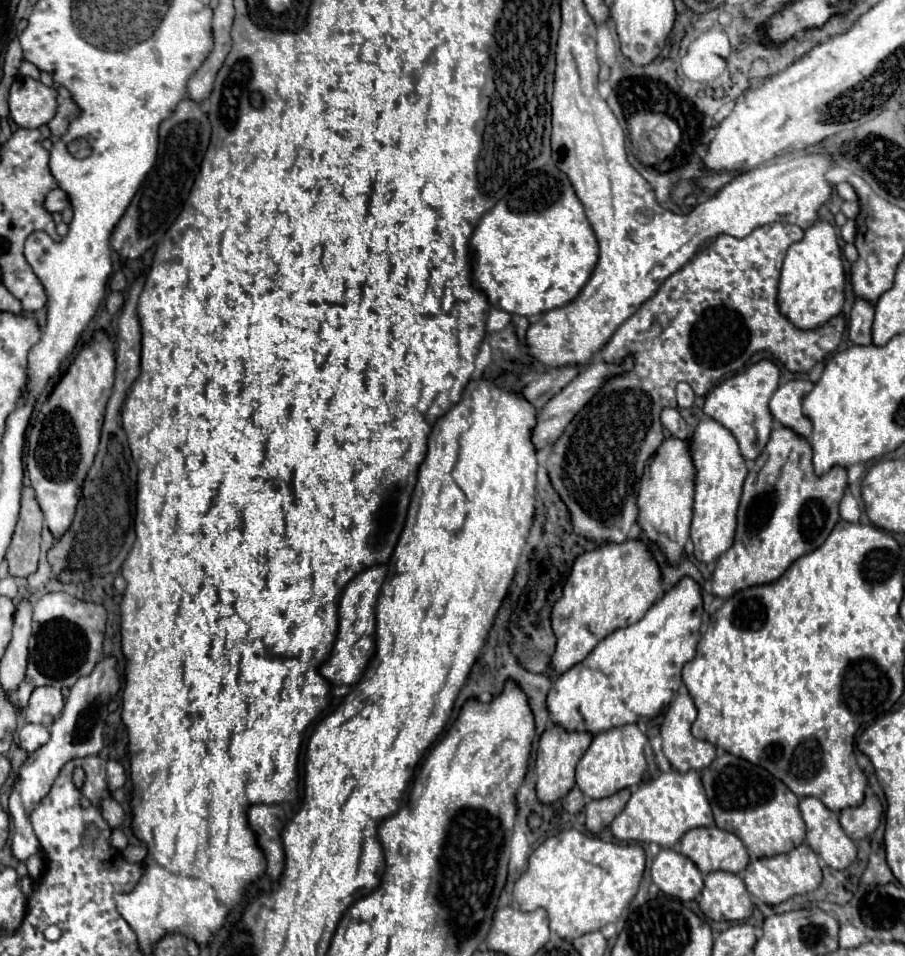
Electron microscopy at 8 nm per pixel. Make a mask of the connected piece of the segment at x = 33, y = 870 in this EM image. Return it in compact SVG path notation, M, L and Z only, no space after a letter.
M40 854L32 856L26 860L26 866L28 866L28 874L32 880L40 878L40 870L42 870L42 864L44 864L44 858L40 858Z

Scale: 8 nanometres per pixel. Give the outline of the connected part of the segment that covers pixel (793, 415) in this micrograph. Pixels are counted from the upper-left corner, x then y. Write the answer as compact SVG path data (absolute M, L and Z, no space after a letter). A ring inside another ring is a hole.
M790 380L780 386L770 400L770 414L774 420L806 440L810 440L812 424L802 414L802 400L812 390L812 386L814 384L810 380Z

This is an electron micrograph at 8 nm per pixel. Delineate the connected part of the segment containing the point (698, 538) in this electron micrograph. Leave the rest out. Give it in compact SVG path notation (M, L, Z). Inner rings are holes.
M712 418L702 420L692 436L690 436L690 454L696 468L696 488L694 488L694 516L692 516L692 530L690 540L694 542L694 556L698 562L710 564L714 562L724 550L728 550L734 542L736 530L736 512L740 504L742 484L748 474L746 462L736 446L736 438L724 430Z

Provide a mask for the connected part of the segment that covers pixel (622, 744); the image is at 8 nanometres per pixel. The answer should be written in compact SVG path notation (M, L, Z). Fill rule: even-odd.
M626 724L594 736L590 748L576 766L576 786L582 790L584 796L592 800L608 798L618 790L632 788L649 778L648 766L650 766L650 774L658 772L648 736L636 724Z

